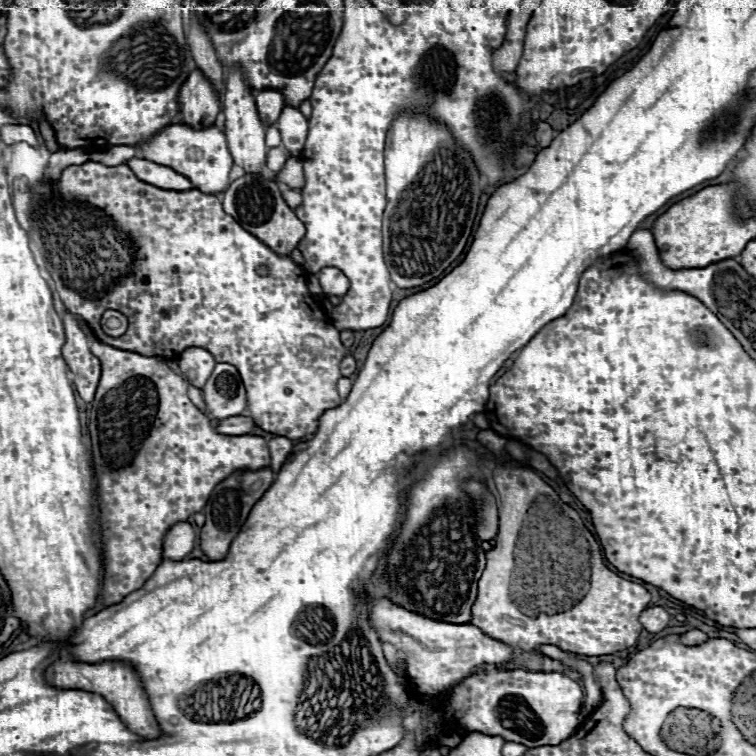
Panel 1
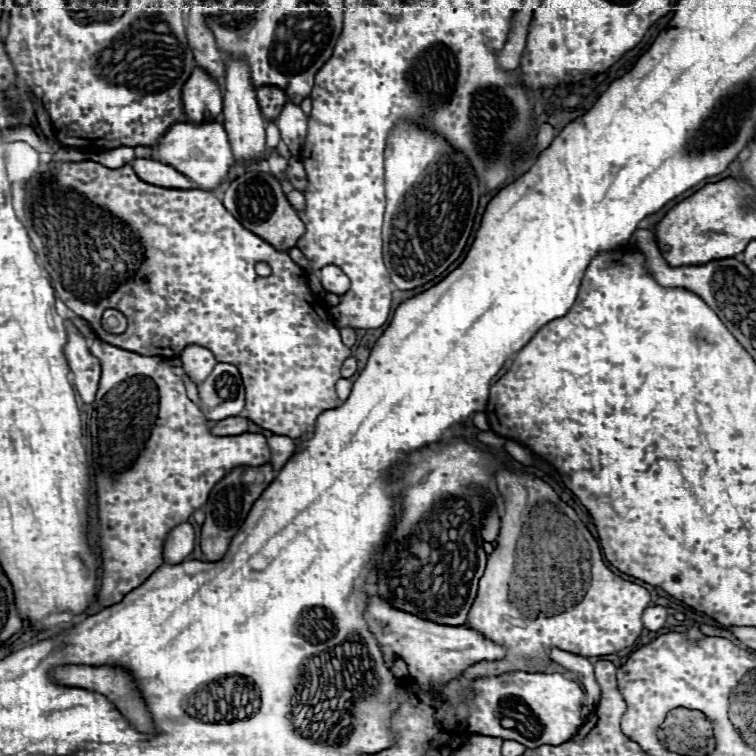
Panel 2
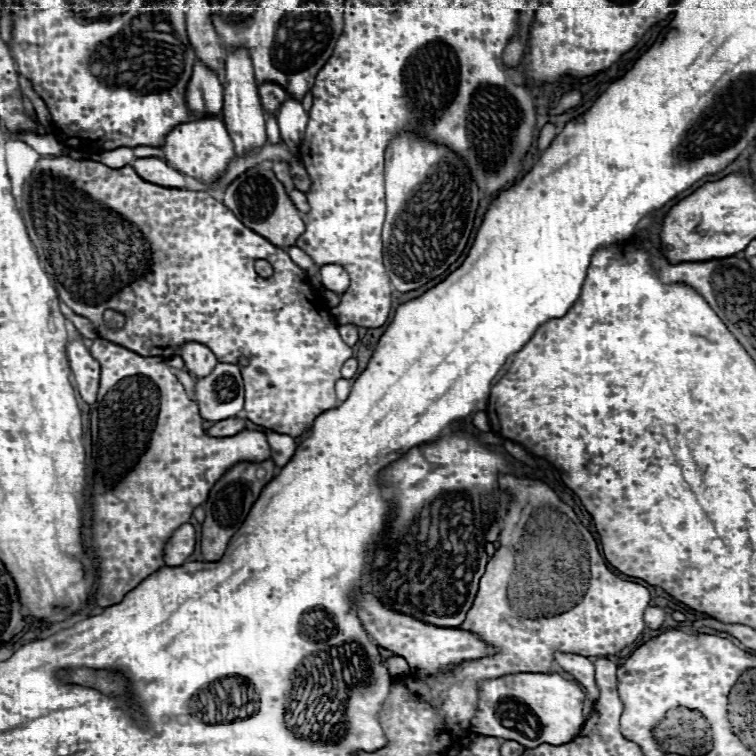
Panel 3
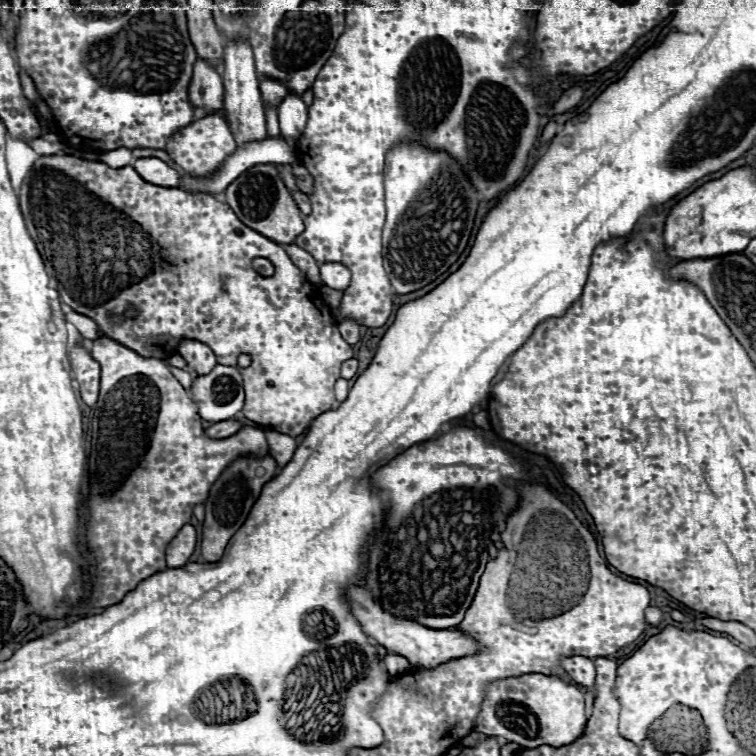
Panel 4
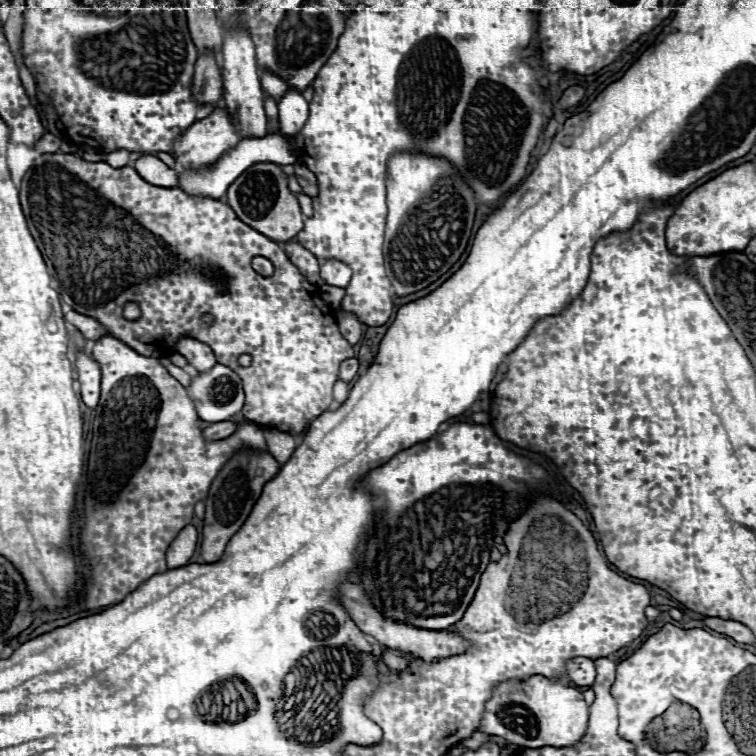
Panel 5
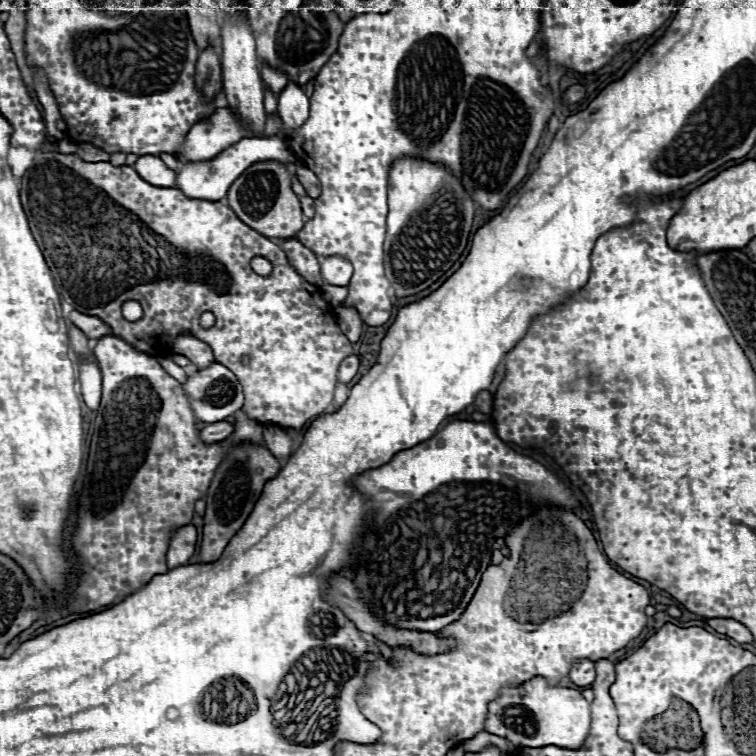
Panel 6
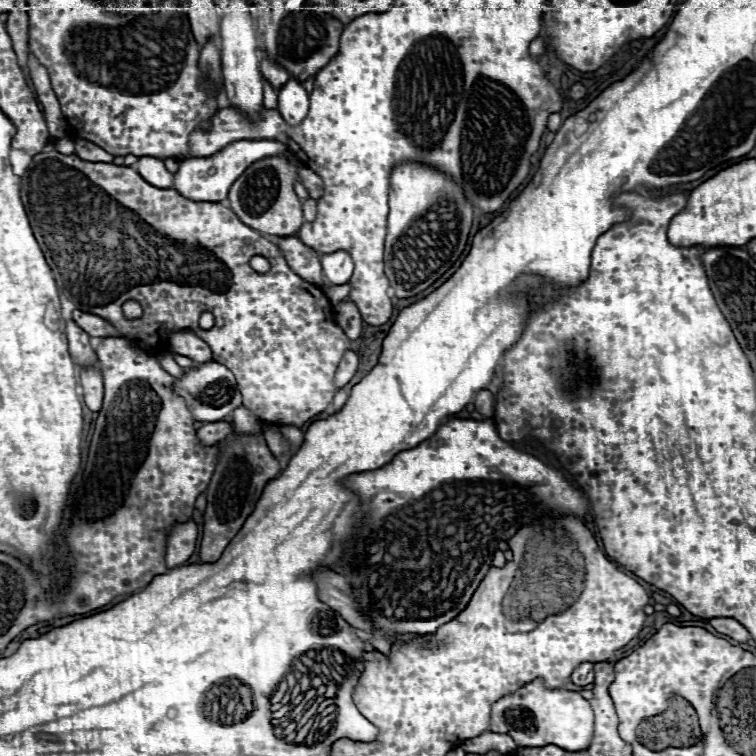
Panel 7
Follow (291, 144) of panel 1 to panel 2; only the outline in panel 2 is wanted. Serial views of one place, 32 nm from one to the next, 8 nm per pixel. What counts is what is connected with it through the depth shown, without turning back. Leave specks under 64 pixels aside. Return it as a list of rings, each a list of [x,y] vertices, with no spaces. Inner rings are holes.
[[[286,102],[280,116],[276,118],[276,124],[280,128],[282,134],[282,142],[286,144],[286,148],[298,156],[300,146],[304,144],[306,138],[306,126],[308,126],[308,116],[302,112],[300,104],[292,104]]]

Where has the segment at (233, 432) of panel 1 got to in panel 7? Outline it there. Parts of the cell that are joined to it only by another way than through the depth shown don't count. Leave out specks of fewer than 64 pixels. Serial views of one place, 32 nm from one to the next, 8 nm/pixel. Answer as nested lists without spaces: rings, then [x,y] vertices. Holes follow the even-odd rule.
[[[216,422],[216,424],[204,424],[196,430],[196,436],[200,444],[214,446],[218,440],[222,440],[226,434],[232,432],[232,426],[228,422]]]

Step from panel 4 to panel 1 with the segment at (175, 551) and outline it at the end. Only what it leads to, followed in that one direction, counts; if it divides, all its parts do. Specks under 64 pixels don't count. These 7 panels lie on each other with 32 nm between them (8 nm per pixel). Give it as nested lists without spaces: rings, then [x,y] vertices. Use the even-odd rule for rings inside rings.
[[[188,522],[172,526],[164,538],[164,558],[178,562],[194,548],[194,530]]]

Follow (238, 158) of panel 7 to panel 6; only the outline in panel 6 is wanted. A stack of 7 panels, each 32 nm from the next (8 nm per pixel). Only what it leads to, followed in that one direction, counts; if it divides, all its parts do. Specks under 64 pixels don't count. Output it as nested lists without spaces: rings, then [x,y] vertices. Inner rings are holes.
[[[244,138],[232,146],[228,146],[224,152],[220,152],[220,156],[212,158],[212,160],[204,160],[204,162],[188,162],[182,164],[180,172],[176,174],[176,188],[182,190],[188,198],[196,198],[196,200],[222,200],[226,198],[228,188],[232,186],[232,182],[246,170],[250,168],[254,162],[260,160],[280,160],[280,162],[294,162],[294,154],[292,150],[284,144],[284,140],[280,138]]]

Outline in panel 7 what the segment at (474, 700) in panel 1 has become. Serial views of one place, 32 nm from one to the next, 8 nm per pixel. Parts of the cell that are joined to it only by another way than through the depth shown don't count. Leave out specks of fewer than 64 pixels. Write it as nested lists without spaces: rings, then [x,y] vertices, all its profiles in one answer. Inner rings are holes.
[[[532,680],[518,692],[500,698],[492,706],[492,732],[510,734],[518,746],[542,748],[548,744],[560,746],[570,752],[588,748],[594,732],[594,712],[578,692],[548,690],[542,680]]]

